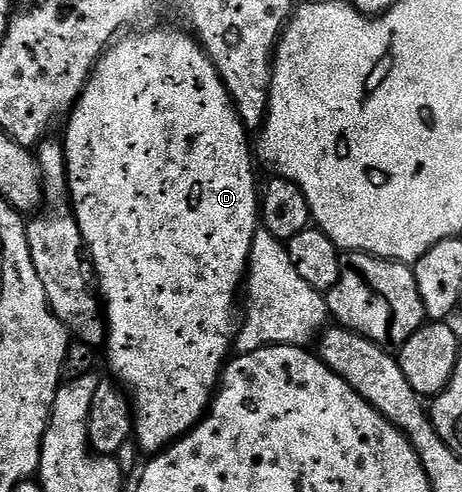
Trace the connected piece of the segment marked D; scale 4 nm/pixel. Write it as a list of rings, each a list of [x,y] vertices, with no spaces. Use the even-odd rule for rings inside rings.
[[[158,27],[155,31],[122,37],[127,39],[119,38],[94,66],[94,72],[90,74],[90,80],[86,82],[86,88],[82,90],[65,124],[66,180],[70,186],[74,220],[80,225],[82,240],[86,242],[96,272],[96,283],[100,288],[100,299],[104,304],[110,371],[115,375],[111,376],[125,388],[132,400],[133,438],[136,443],[138,439],[139,445],[149,453],[166,450],[193,429],[205,416],[216,394],[223,370],[232,355],[230,347],[232,351],[240,326],[239,316],[234,316],[234,306],[237,303],[239,306],[246,267],[250,263],[252,241],[254,234],[260,230],[260,183],[254,180],[253,163],[256,163],[256,159],[252,154],[252,139],[246,136],[249,135],[248,128],[242,123],[230,98],[230,91],[206,55],[206,50],[189,30],[181,30]]]

